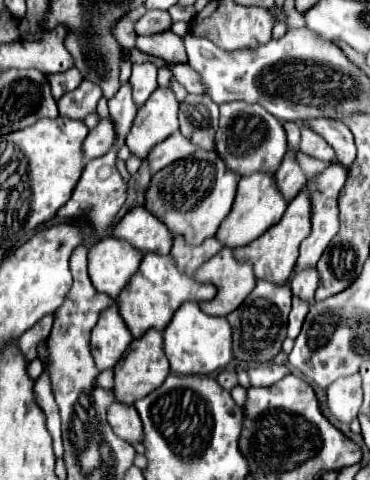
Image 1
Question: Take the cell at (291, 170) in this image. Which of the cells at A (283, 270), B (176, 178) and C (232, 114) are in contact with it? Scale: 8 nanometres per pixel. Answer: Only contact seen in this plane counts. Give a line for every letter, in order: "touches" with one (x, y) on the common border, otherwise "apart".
A: touches (296, 194)
B: apart
C: touches (281, 161)

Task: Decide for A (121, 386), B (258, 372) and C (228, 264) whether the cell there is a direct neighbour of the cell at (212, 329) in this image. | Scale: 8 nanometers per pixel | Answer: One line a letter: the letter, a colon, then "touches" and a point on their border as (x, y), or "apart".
A: touches (164, 351)
B: apart
C: touches (209, 313)

